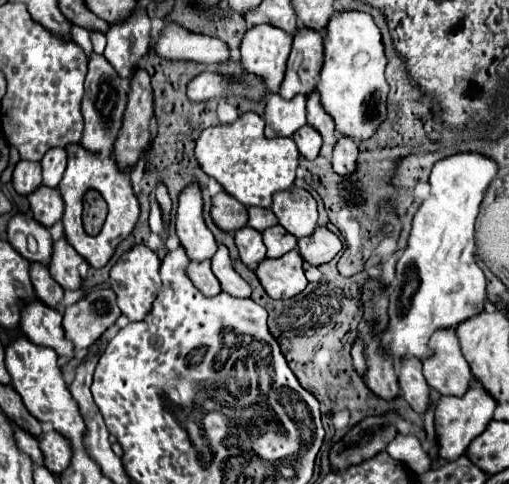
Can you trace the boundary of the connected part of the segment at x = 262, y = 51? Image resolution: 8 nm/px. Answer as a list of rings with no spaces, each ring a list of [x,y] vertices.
[[[270,23],[250,27],[240,45],[244,71],[264,77],[270,93],[278,93],[280,79],[284,77],[284,59],[292,45],[292,35]]]

